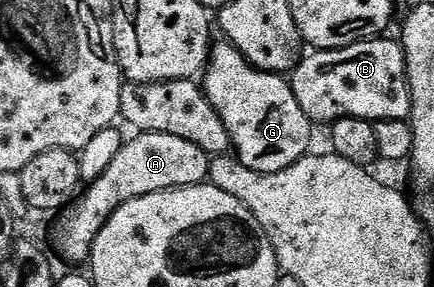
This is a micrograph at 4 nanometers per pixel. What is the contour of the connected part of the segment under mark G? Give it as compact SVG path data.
M229 41L215 42L204 72L204 90L230 131L236 157L256 173L280 173L311 150L310 118L281 74L259 71Z

